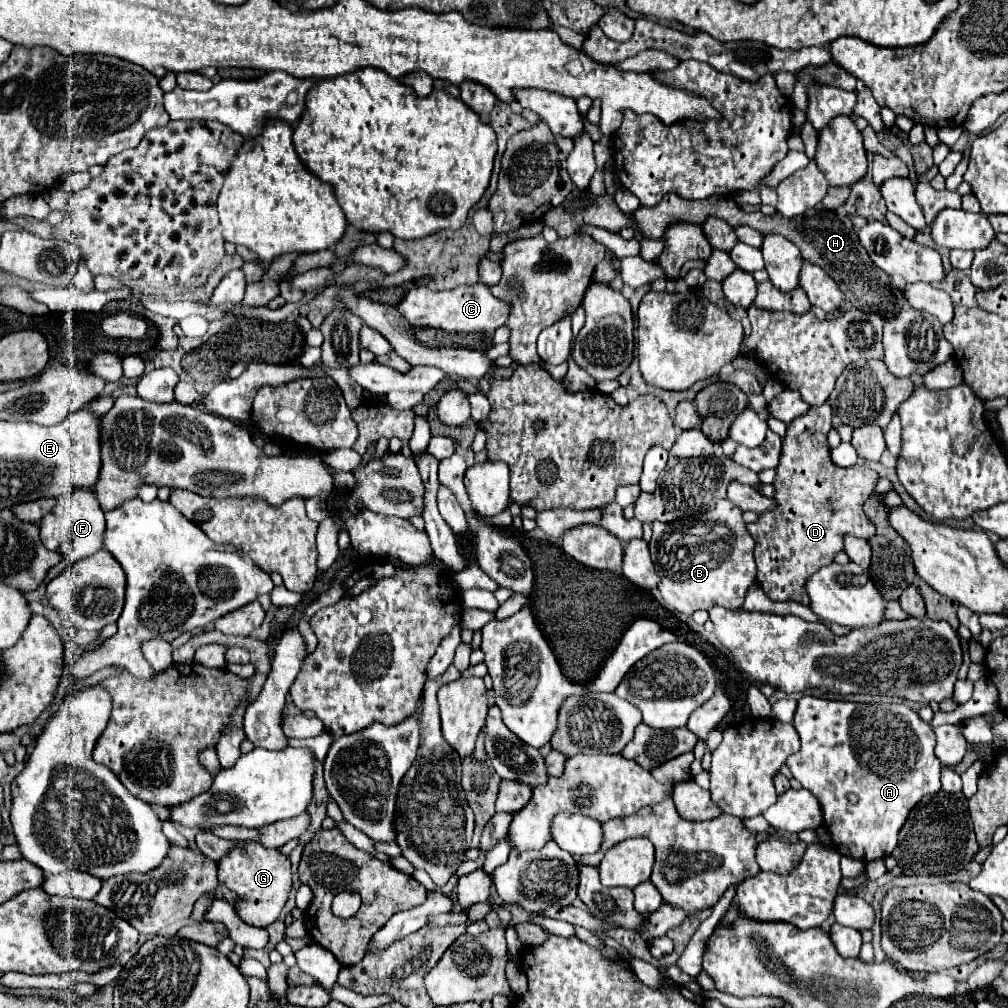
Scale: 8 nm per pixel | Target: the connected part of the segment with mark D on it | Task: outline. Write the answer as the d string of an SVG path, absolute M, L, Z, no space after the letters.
M827 401L789 423L775 479L779 509L761 513L757 523L747 525L751 537L755 537L757 583L773 601L793 599L807 605L807 593L803 593L807 577L815 569L833 563L835 553L843 549L843 535L869 539L875 533L875 527L863 513L863 503L873 493L877 473L863 465L835 469L825 443L829 429L831 405Z

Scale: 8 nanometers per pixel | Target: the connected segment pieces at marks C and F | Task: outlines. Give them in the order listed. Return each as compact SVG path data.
M475 283L471 287L455 287L451 291L433 291L429 287L415 287L399 301L399 313L413 327L435 327L445 331L495 331L507 319L507 305L495 299L487 285Z
M75 487L69 495L61 495L56 498L56 503L50 513L57 515L61 525L61 545L58 553L63 557L69 557L71 563L89 557L91 553L99 551L103 545L103 529L105 529L105 517L103 509L99 505L99 499L95 495L93 487Z

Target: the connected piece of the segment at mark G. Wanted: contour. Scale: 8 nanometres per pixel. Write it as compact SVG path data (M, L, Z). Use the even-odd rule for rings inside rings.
M243 841L243 845L233 847L217 863L217 867L219 867L219 883L239 897L239 901L233 907L241 921L255 927L267 927L277 921L283 905L289 899L293 885L291 861L287 855L283 855L279 849L265 847L261 841Z

